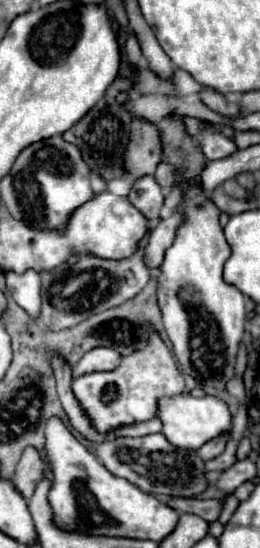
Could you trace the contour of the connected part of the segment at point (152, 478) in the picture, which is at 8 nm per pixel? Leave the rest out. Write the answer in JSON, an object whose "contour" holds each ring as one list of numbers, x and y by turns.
{"contour":[[148,434,142,438,116,438,94,444,100,462,118,478,128,480,148,494,166,494,174,498,194,498,208,488,204,474,194,474,188,452,174,448,162,434]]}

